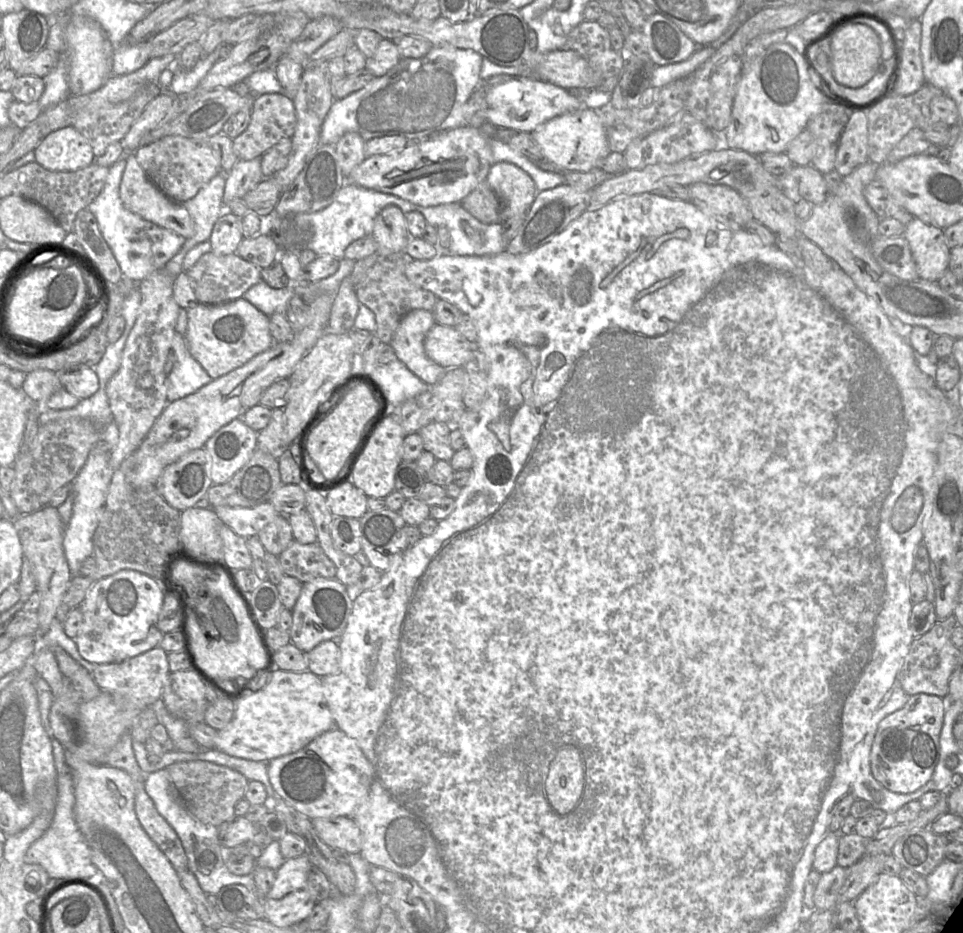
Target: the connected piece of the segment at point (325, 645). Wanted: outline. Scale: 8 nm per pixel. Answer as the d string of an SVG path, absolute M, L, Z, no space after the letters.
M326 640L306 653L308 670L319 677L338 672L341 650L338 640Z

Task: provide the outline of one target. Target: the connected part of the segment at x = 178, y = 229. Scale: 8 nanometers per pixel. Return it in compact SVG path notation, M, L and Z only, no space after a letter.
M126 153L126 167L120 181L119 196L123 205L142 218L169 229L183 238L194 233L193 219L179 202L169 199L146 175L133 153Z

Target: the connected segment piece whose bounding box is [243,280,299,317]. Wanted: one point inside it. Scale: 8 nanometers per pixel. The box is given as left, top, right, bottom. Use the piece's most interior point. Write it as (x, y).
(268, 300)

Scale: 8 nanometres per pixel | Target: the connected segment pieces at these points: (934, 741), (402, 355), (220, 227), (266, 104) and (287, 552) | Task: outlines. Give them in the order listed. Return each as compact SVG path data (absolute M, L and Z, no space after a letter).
M919 693L910 696L901 709L879 723L870 761L872 774L882 786L895 793L909 794L932 778L940 757L940 735L947 706L947 698Z
M412 310L403 317L390 343L396 357L429 385L437 383L446 372L428 358L424 349L426 335L435 323L431 311Z
M224 210L215 222L208 240L211 251L217 255L236 253L242 239L241 218Z
M284 94L258 95L251 107L248 127L232 139L233 149L242 160L260 158L268 149L282 139L291 138L296 126L296 113L293 101Z
M294 540L280 555L278 555L278 559L284 574L297 578L303 584L316 578L336 578L336 566L325 554L318 542L302 544Z

